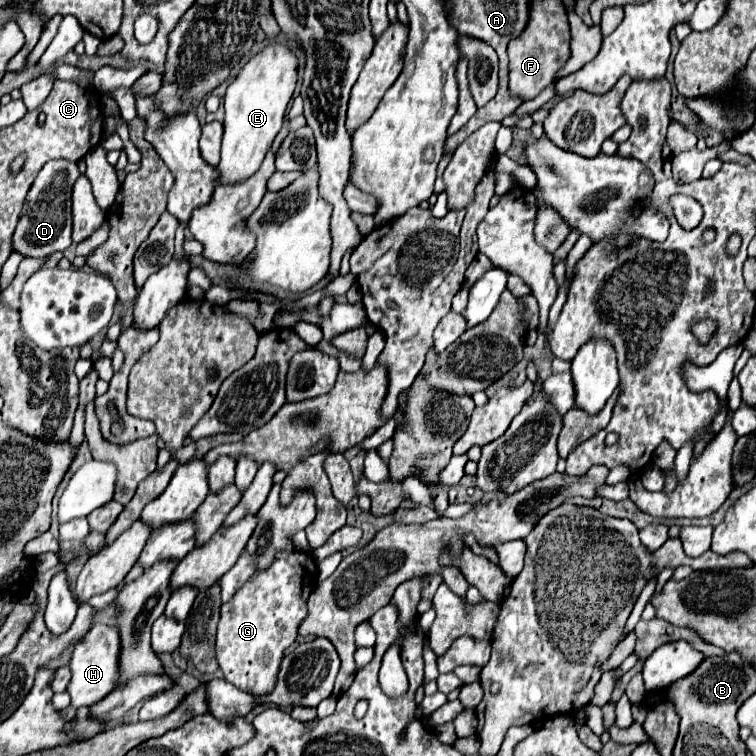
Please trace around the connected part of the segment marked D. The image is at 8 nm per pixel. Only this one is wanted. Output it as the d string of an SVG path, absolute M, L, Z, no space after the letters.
M50 160L36 176L18 226L12 236L12 250L24 258L42 258L52 252L64 252L72 244L72 188L80 170L70 160Z

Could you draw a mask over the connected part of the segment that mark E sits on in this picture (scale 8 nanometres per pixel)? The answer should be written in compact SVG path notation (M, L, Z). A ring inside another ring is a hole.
M270 44L252 56L224 96L224 140L222 140L222 160L216 166L220 170L218 184L234 184L250 178L262 164L264 154L272 146L272 140L282 128L288 102L294 94L298 80L298 58L286 44Z

